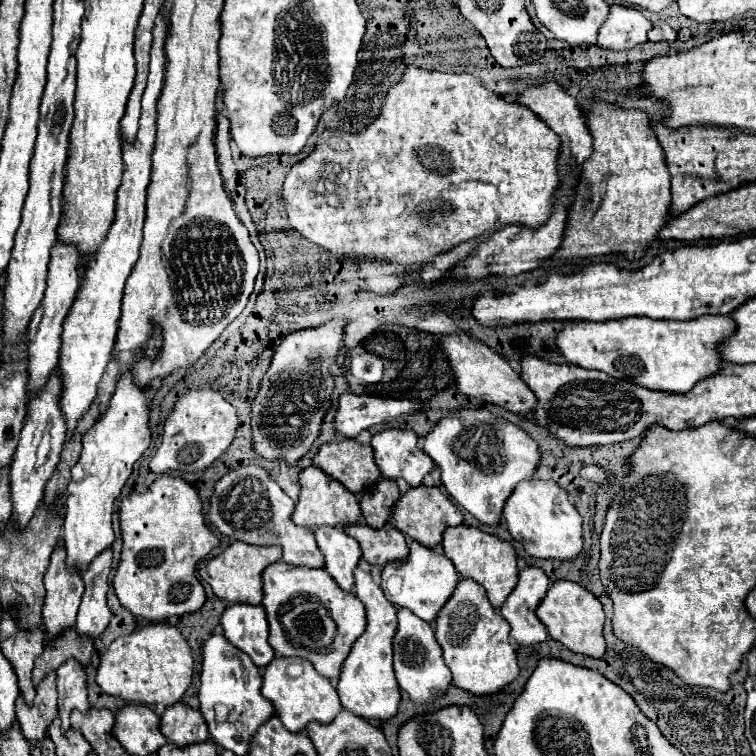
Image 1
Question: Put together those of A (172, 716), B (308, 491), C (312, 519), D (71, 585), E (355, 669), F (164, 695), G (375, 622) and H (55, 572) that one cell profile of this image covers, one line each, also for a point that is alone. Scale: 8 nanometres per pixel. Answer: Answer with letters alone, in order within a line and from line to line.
A
B C
D H
E G
F

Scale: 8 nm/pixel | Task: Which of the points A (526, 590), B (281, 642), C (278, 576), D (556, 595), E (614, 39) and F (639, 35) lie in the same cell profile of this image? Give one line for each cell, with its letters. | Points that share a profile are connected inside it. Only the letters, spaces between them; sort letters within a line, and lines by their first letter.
A
B C
D
E F

